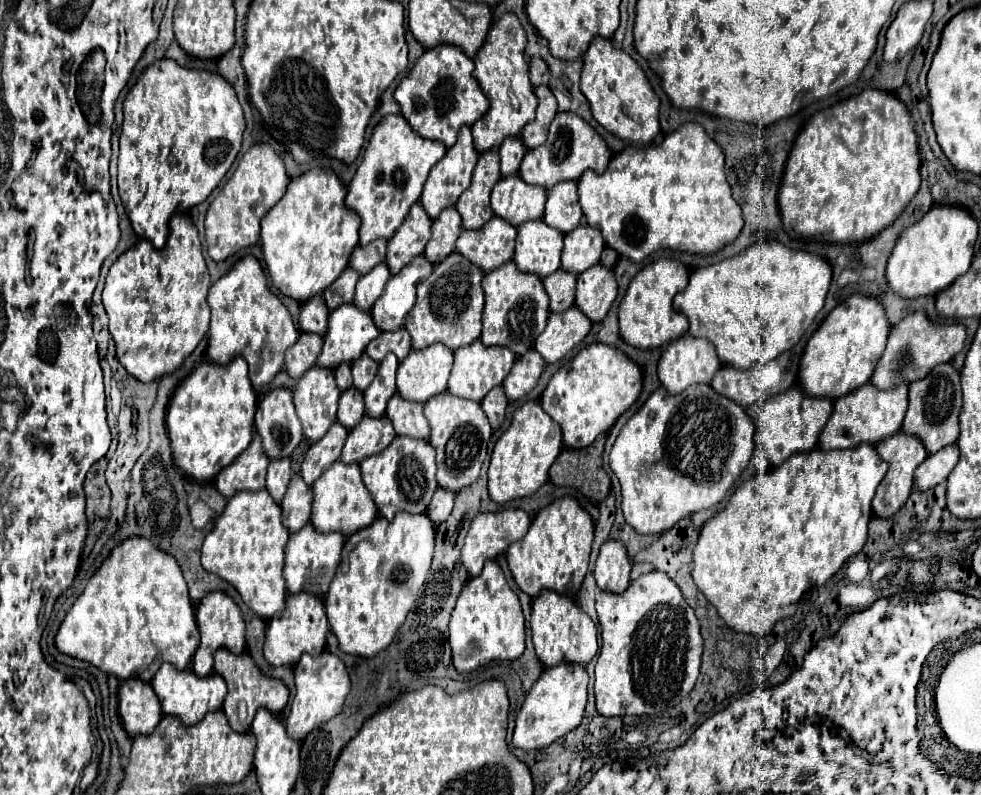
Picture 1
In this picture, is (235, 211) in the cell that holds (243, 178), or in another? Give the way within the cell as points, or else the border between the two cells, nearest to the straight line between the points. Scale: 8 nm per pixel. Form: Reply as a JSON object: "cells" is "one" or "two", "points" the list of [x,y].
{"cells":"one","points":[[240,197],[236,207]]}

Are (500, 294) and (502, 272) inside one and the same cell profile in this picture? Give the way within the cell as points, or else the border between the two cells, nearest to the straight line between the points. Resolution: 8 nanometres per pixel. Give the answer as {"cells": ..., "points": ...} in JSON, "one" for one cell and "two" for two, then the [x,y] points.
{"cells":"one","points":[[503,283]]}

